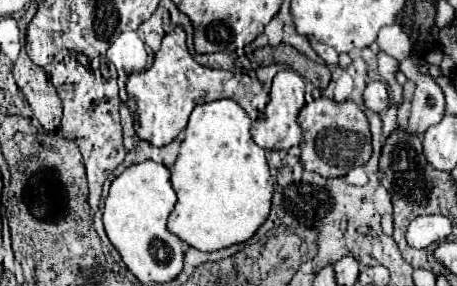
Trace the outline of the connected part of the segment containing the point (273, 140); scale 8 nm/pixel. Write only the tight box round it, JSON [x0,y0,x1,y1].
[251,70,305,150]

